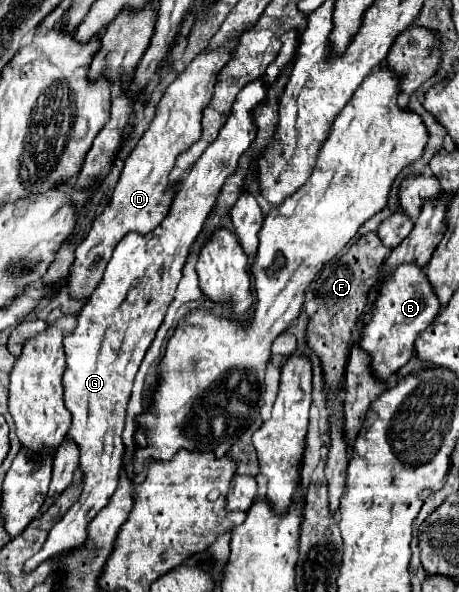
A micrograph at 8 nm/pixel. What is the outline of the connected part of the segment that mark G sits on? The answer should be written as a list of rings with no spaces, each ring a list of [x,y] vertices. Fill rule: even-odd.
[[[298,30],[282,34],[280,40],[280,54],[266,68],[264,76],[246,84],[240,90],[232,106],[232,114],[220,128],[216,140],[204,150],[204,154],[196,160],[188,176],[180,182],[170,212],[166,214],[162,224],[148,234],[130,232],[118,242],[106,266],[102,282],[78,314],[76,330],[64,338],[68,362],[64,374],[64,402],[72,414],[72,426],[66,438],[72,440],[80,450],[82,494],[68,508],[64,518],[50,530],[42,550],[24,564],[24,572],[32,572],[42,562],[64,556],[82,546],[88,540],[88,524],[104,506],[108,506],[112,494],[118,488],[124,456],[122,430],[134,376],[140,368],[140,362],[148,346],[156,336],[156,328],[160,328],[166,310],[174,300],[176,286],[182,278],[182,266],[186,262],[192,242],[202,232],[202,226],[210,216],[226,178],[236,172],[240,156],[252,146],[256,138],[258,128],[254,122],[254,110],[266,100],[268,88],[294,60],[294,50],[298,46]],[[156,232],[158,242],[152,248],[146,248],[146,244],[156,236]]]

